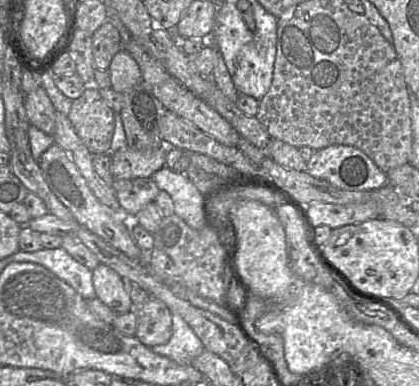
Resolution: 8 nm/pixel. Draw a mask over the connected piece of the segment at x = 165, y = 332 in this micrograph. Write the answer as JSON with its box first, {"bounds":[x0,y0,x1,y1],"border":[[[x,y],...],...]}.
{"bounds":[134,298,172,348],"border":[[[149,298],[141,306],[134,306],[137,315],[136,338],[151,348],[166,344],[172,336],[172,312],[161,301]]]}

